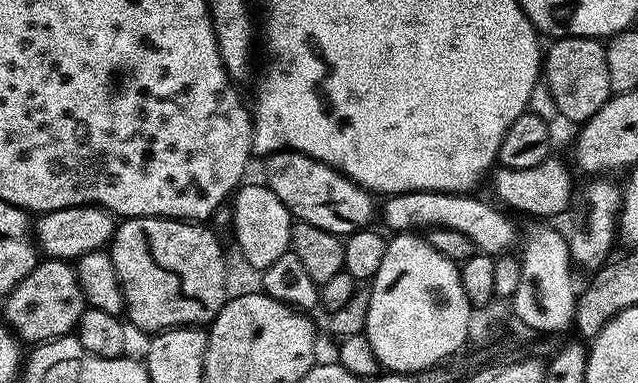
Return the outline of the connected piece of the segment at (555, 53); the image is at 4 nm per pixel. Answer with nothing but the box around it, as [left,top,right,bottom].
[544,37,612,121]

